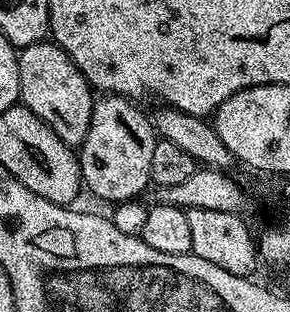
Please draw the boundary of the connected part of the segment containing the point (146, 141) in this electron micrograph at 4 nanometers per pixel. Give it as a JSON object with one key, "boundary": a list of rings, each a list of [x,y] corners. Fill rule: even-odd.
{"boundary":[[[104,94],[93,103],[90,114],[90,130],[84,143],[78,149],[80,158],[80,178],[85,189],[88,188],[100,200],[135,200],[147,188],[150,188],[152,179],[150,178],[150,161],[153,160],[154,146],[158,139],[156,129],[147,115],[143,116],[135,108],[131,99],[123,96]]]}

